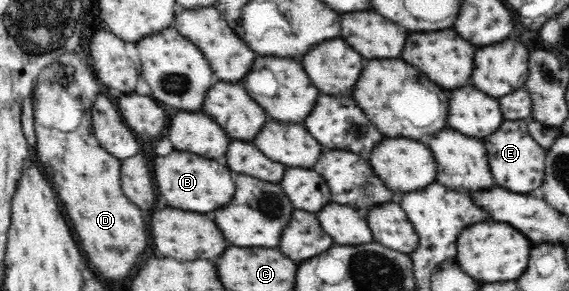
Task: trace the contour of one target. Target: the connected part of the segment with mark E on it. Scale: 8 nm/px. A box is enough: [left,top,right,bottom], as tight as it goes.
[484,121,547,193]

